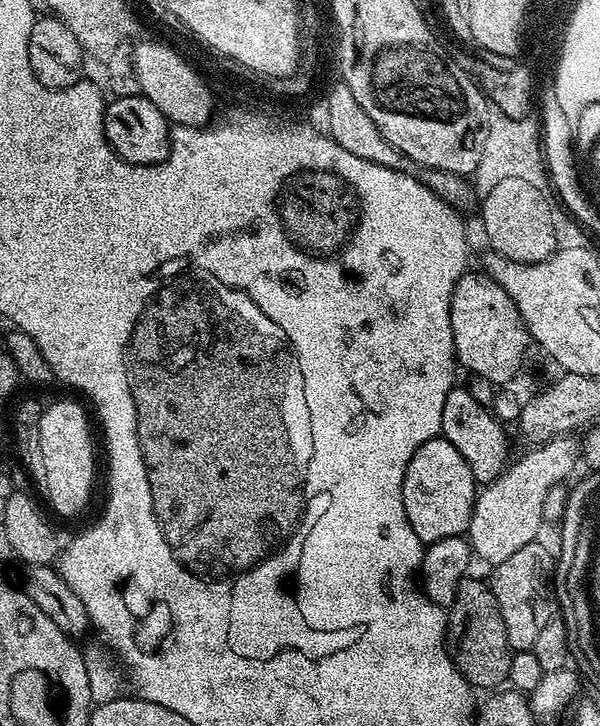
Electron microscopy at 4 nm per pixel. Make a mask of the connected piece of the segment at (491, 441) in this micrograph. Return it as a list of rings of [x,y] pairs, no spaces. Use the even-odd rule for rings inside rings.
[[[464,386],[452,387],[450,394],[446,394],[446,406],[442,406],[440,431],[443,439],[449,440],[454,450],[458,450],[462,458],[466,458],[477,485],[480,486],[497,480],[510,460],[508,436],[504,433],[503,426],[491,416],[492,414],[489,409],[476,402]]]

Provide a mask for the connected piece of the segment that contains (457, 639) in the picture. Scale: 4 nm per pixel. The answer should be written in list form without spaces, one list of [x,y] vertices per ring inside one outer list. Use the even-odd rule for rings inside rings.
[[[466,578],[456,587],[454,602],[446,610],[448,656],[473,689],[496,690],[508,679],[513,650],[508,645],[506,622],[502,622],[502,610],[498,610],[491,587],[485,581],[483,584],[472,579]]]

